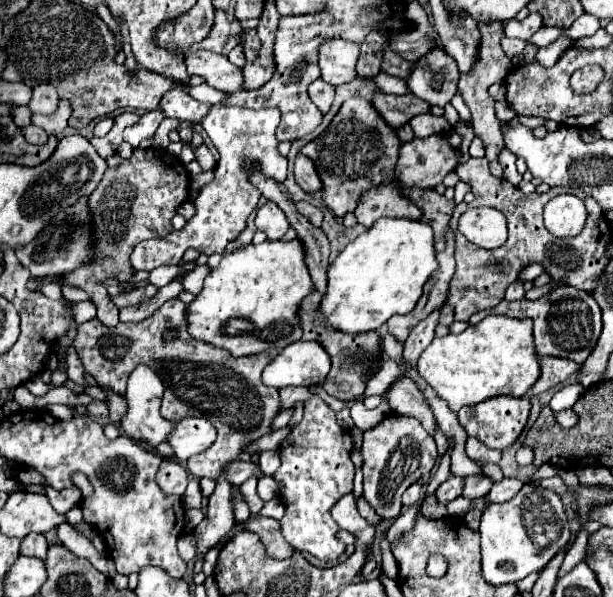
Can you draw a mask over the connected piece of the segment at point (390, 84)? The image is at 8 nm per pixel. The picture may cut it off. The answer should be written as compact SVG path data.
M380 71L378 77L374 77L374 81L376 81L378 87L380 87L382 91L386 91L386 93L396 93L396 95L406 95L406 93L410 93L408 85L402 83L402 79L390 79L390 75L382 75L382 71Z

